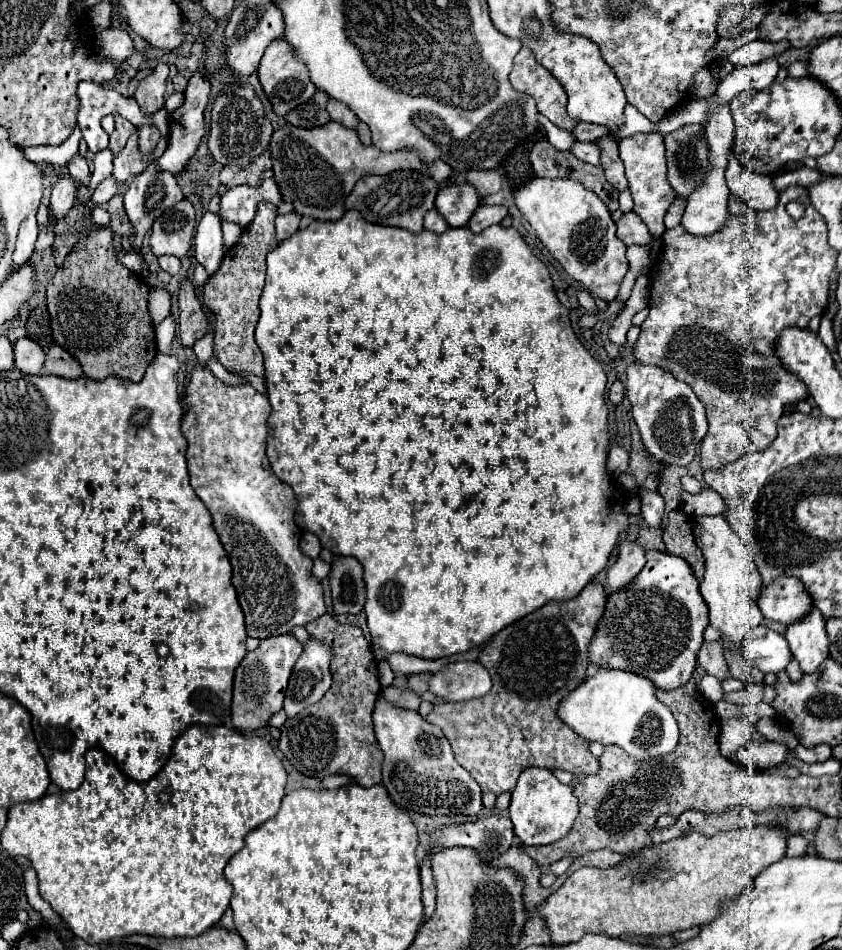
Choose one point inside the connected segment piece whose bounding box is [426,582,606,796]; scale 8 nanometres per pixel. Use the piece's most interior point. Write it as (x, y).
(534, 664)

